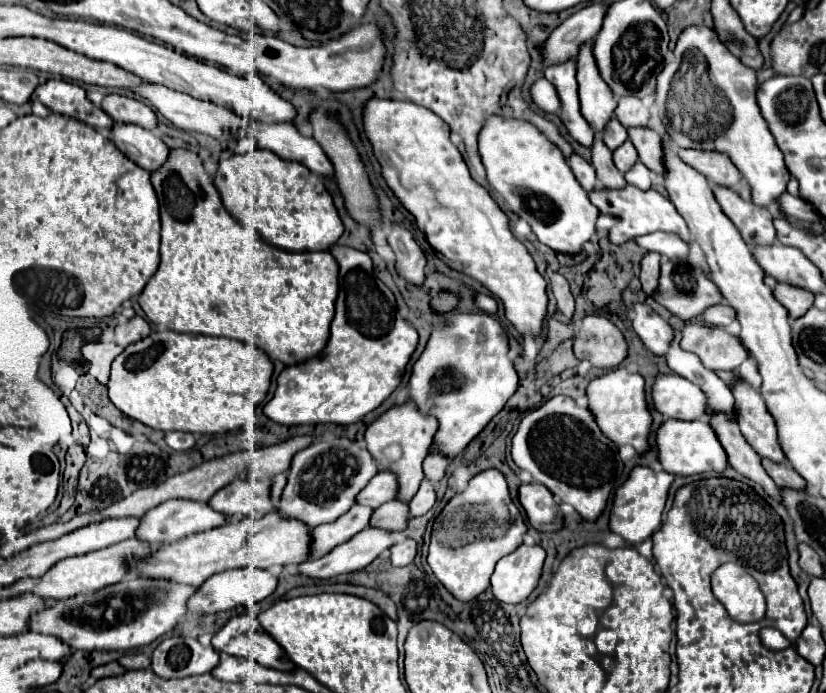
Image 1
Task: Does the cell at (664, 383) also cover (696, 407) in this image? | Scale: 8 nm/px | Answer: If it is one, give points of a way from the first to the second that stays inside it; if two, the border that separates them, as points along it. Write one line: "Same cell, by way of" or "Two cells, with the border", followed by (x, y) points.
Same cell, by way of (683, 390)

